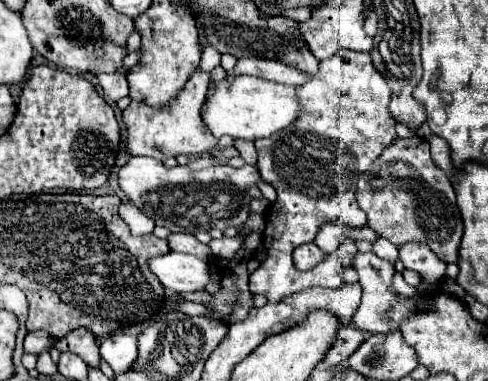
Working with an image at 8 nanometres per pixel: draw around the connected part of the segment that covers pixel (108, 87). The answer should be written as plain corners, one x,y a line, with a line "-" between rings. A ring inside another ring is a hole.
113,72
113,74
99,74
99,86
103,88
103,92
111,98
111,100
121,100
125,96
129,96
129,86
127,86
127,76
121,72

